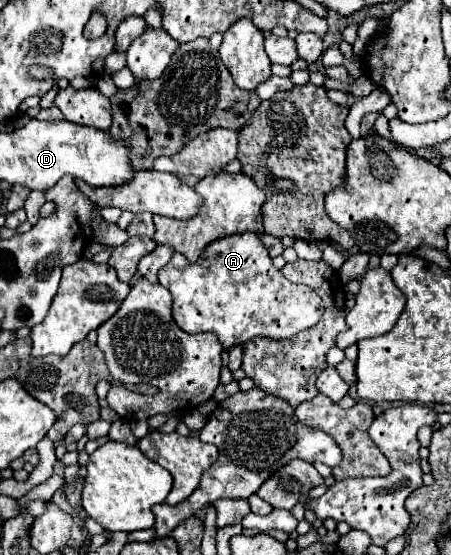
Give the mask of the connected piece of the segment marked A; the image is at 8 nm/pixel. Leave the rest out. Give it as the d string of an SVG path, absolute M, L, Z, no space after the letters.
M232 234L230 238L222 238L222 242L210 242L210 246L206 246L206 250L202 252L202 258L198 258L198 262L194 264L182 258L182 254L174 254L172 260L158 272L158 282L168 288L174 298L174 322L188 334L216 334L226 350L232 346L240 346L256 336L276 342L292 338L298 332L314 326L322 318L324 310L322 298L318 298L314 290L302 284L288 282L280 274L280 270L272 266L272 258L268 256L268 250L258 234Z

